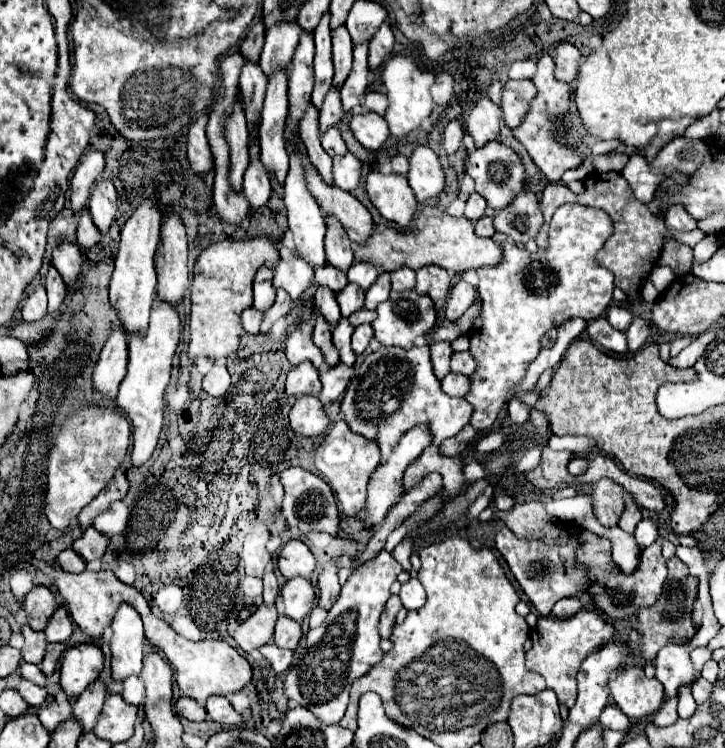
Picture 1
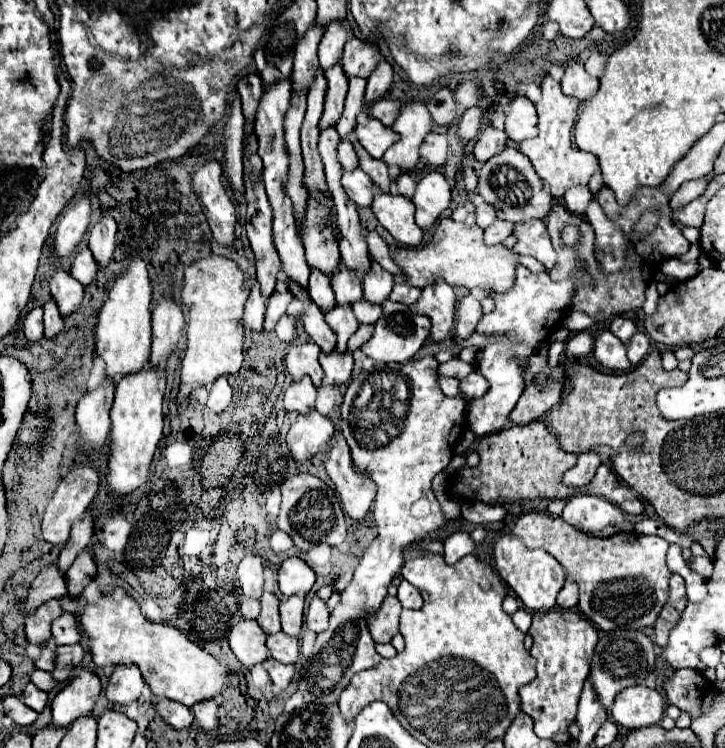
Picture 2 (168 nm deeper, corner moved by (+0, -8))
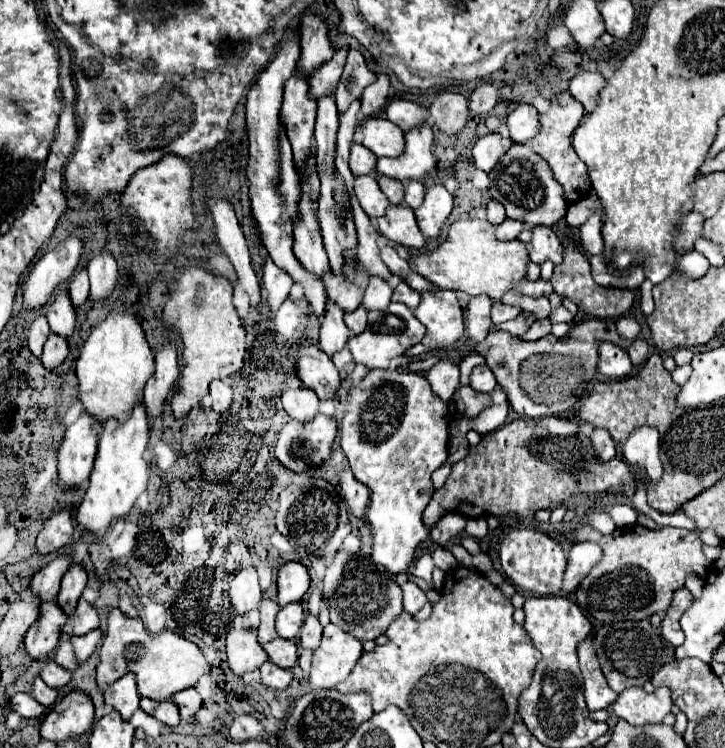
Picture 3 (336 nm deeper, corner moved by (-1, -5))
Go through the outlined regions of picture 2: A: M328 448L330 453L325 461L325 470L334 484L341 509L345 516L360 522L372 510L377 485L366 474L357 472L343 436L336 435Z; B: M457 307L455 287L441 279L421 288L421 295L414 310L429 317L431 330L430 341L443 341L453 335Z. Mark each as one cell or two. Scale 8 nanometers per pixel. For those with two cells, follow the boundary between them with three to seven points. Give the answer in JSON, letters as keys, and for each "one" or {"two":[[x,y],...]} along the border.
{"A":"one","B":"one"}

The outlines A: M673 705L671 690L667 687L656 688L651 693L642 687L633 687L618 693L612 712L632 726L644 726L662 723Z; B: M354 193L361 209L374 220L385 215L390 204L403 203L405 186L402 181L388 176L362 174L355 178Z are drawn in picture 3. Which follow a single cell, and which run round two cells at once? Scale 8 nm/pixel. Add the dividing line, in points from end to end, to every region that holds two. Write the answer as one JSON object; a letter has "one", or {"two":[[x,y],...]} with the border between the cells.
{"A":"one","B":{"two":[[371,176],[376,180],[378,187],[390,203]]}}

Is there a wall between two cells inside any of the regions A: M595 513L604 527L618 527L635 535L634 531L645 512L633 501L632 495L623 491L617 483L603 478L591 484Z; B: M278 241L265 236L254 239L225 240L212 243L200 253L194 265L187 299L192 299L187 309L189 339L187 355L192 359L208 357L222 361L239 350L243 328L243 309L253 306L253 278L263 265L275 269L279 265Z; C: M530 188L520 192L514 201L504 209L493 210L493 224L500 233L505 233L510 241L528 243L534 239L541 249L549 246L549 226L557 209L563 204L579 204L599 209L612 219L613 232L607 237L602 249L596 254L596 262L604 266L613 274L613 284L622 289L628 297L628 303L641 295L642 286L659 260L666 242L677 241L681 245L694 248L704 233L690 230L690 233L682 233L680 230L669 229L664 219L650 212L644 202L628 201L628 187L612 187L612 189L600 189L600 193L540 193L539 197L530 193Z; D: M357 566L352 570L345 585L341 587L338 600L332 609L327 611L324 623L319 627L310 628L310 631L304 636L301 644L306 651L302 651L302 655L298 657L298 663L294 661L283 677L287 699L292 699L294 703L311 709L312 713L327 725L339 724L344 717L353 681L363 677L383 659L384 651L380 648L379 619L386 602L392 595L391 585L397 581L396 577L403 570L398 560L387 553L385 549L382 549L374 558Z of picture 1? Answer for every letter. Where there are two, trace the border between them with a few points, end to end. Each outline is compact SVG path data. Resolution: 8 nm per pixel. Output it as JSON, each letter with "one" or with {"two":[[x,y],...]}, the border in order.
{"A":{"two":[[625,492],[622,495],[624,508],[618,519],[617,526]]},"B":"one","C":{"two":[[539,197],[538,205],[542,214],[542,224],[535,240]]},"D":"one"}

